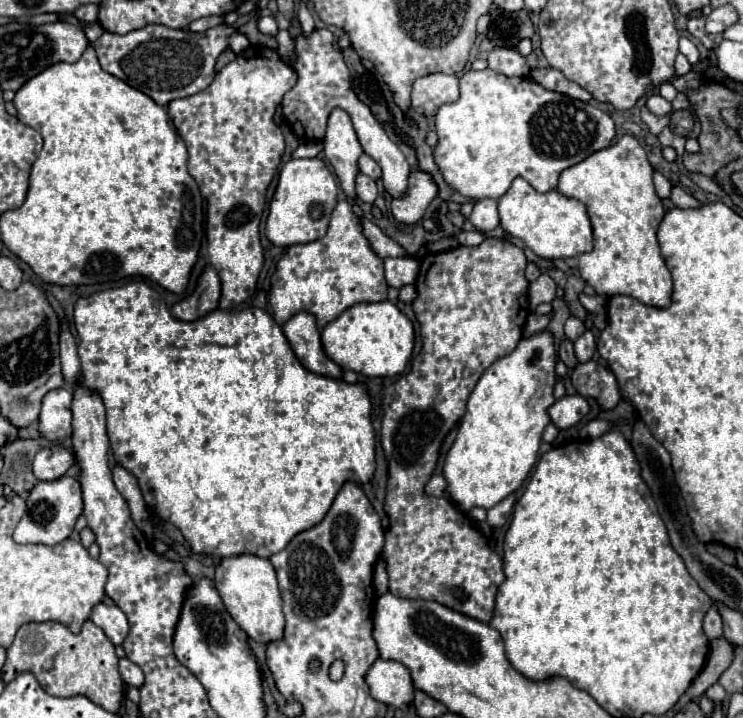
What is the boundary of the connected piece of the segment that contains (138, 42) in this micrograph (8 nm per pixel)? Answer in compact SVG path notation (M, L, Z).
M150 24L142 30L134 30L130 34L118 36L112 32L104 32L96 42L96 54L100 66L130 84L132 88L150 96L156 104L166 106L176 98L192 96L214 80L214 66L216 58L226 50L226 44L240 54L250 42L244 34L236 32L230 26L216 26L206 32L190 32L190 30L172 30L160 24Z

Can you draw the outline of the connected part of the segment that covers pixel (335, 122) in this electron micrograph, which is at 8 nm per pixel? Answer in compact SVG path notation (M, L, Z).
M334 108L328 116L324 152L340 180L344 194L354 200L354 180L358 174L358 158L362 156L362 146L356 138L348 112L342 108Z

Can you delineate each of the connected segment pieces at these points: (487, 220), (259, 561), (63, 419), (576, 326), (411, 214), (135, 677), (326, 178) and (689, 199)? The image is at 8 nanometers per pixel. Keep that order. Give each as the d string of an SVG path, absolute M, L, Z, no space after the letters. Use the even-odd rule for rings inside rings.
M484 198L484 200L478 200L474 204L474 212L470 214L470 224L482 232L482 234L488 234L490 230L494 230L498 226L500 218L498 218L498 204L496 200L492 198Z
M252 554L236 556L236 558L224 558L222 564L216 568L214 578L216 590L234 618L234 622L256 642L268 644L274 640L282 640L284 636L284 614L282 614L282 600L278 590L276 572L266 558L258 558Z
M56 388L42 400L38 432L46 440L64 440L72 434L72 392L68 388Z
M570 316L568 320L566 320L566 324L564 324L564 334L566 334L566 338L568 340L576 340L578 336L582 336L586 332L586 328L584 328L584 322L580 322L578 318L574 318L574 316Z
M414 170L410 174L408 192L402 198L392 200L390 212L400 224L416 224L422 220L428 204L436 198L438 186L430 174Z
M120 658L120 664L118 664L118 670L122 674L122 680L128 684L128 686L136 686L140 688L142 682L144 682L144 674L138 666L134 666L134 662L130 662L128 658Z
M318 158L290 160L280 172L280 180L274 192L274 198L268 208L266 220L266 238L274 246L292 246L306 244L322 238L326 234L332 210L336 206L338 186L330 168Z
M672 186L670 200L672 200L674 206L678 206L678 208L698 208L698 206L700 206L700 202L698 202L694 196L686 194L680 186Z

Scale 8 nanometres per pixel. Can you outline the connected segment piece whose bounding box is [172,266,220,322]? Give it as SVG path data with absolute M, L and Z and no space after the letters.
M206 266L198 278L196 290L188 298L176 302L172 306L172 314L178 320L192 322L192 320L198 320L198 318L206 316L208 312L216 310L218 300L220 300L220 278L212 266Z

